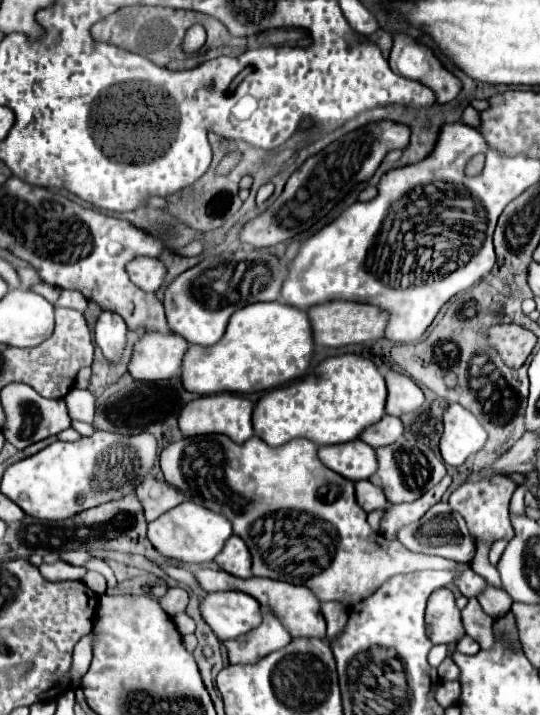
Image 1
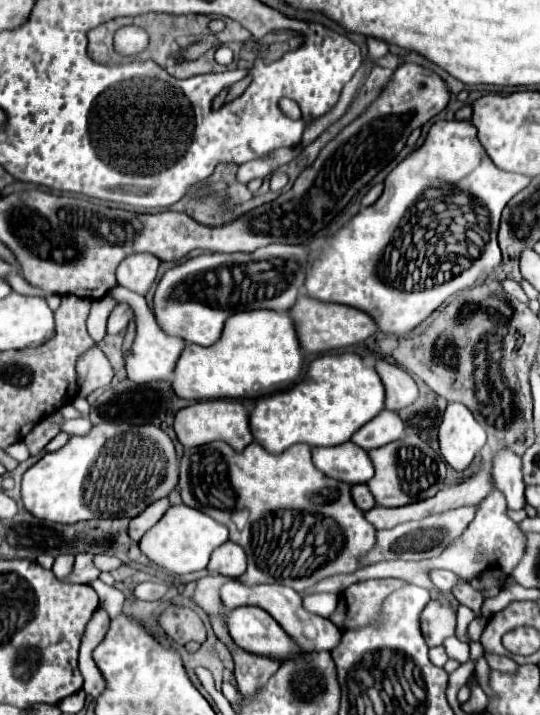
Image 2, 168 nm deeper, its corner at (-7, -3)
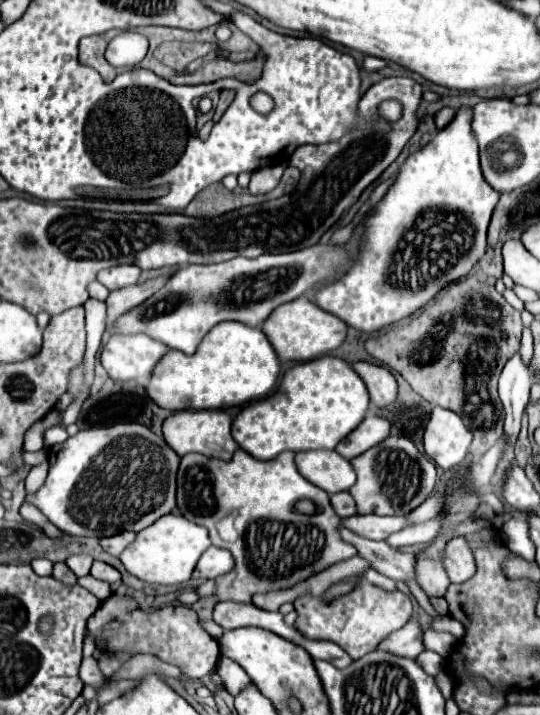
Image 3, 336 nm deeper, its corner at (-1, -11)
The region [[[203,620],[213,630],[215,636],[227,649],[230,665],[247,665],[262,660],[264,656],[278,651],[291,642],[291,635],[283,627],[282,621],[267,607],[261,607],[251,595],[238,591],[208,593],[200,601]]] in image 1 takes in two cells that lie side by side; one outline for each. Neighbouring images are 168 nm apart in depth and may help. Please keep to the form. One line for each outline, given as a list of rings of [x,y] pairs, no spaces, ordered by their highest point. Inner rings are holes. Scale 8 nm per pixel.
[[[238,591],[211,592],[200,601],[203,620],[221,642],[258,628],[262,622],[261,608],[253,596]]]
[[[262,607],[261,613],[262,622],[258,628],[251,629],[239,638],[222,641],[230,665],[255,663],[291,642],[291,635],[283,627],[282,621],[269,608]]]

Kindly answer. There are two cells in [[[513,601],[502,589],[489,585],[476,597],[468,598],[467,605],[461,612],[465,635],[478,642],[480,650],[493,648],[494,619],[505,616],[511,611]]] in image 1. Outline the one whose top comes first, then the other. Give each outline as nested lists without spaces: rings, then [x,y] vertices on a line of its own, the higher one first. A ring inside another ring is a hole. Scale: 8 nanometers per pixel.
[[[489,585],[484,591],[476,596],[481,608],[491,618],[500,618],[511,611],[513,601],[502,589]]]
[[[468,598],[467,605],[460,612],[465,635],[476,640],[481,647],[480,650],[488,651],[493,648],[497,641],[494,639],[494,618],[484,612],[477,598]]]

